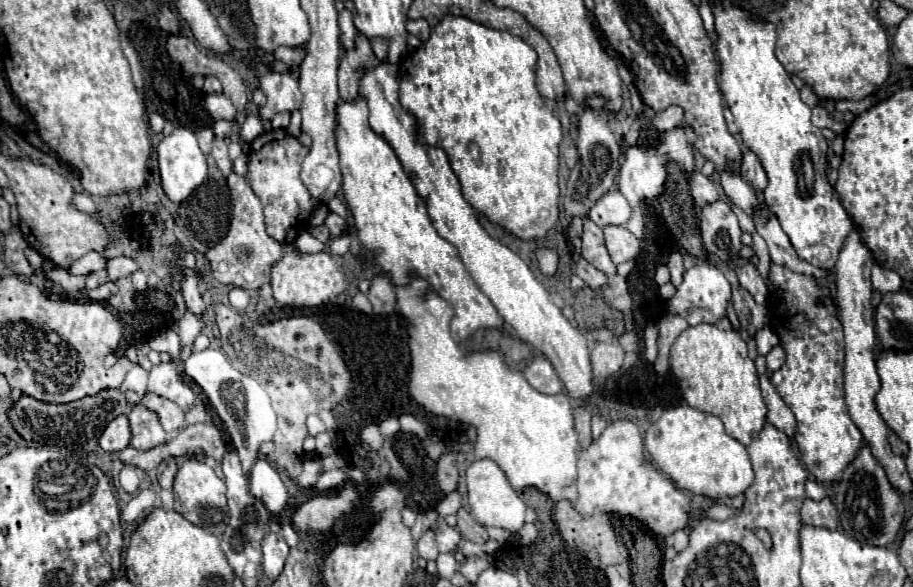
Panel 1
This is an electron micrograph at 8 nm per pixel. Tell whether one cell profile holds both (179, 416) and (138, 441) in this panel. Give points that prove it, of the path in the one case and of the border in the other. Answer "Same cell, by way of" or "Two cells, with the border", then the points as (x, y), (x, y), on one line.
Two cells, with the border (140, 403), (141, 406), (148, 407), (149, 410), (155, 411), (158, 414), (161, 426), (164, 428), (164, 431), (167, 431), (167, 434), (170, 435)

